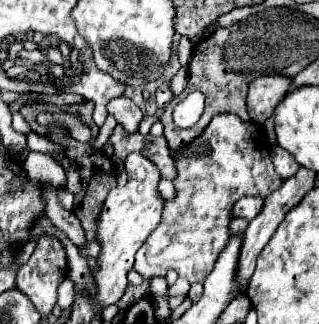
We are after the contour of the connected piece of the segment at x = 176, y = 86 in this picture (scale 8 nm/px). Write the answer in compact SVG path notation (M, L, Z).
M182 67L176 77L173 77L171 80L171 90L175 96L180 95L183 90L186 88L188 81L188 67Z

